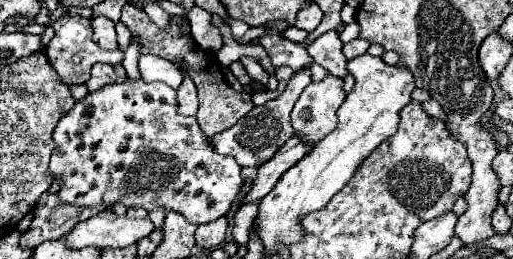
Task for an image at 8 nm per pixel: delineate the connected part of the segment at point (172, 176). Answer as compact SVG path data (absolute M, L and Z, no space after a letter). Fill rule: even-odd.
M125 80L121 84L103 86L101 90L87 94L85 100L79 100L75 108L59 120L53 132L57 148L51 156L49 172L53 178L63 180L59 192L61 200L81 206L113 206L115 202L123 202L127 208L141 206L145 210L161 206L165 210L181 212L193 224L209 224L225 216L243 188L241 166L231 156L213 152L197 120L193 116L177 114L175 98L177 92L163 82L145 84L143 80Z

